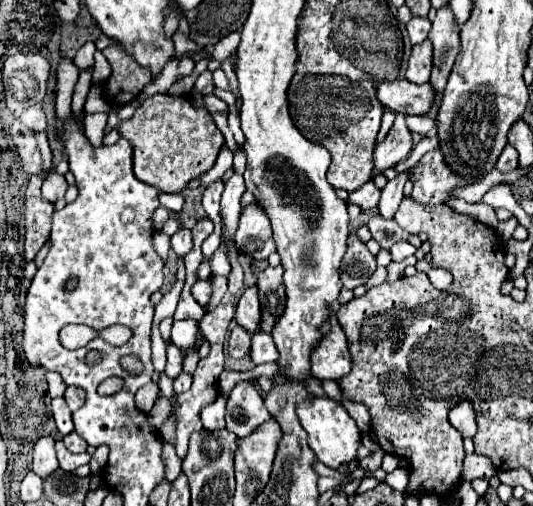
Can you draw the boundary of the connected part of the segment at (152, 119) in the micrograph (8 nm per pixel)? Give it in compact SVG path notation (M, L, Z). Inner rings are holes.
M157 94L145 100L127 122L121 122L119 130L133 144L135 176L159 192L181 192L189 180L213 168L225 144L211 114L205 108L195 108L189 96Z

